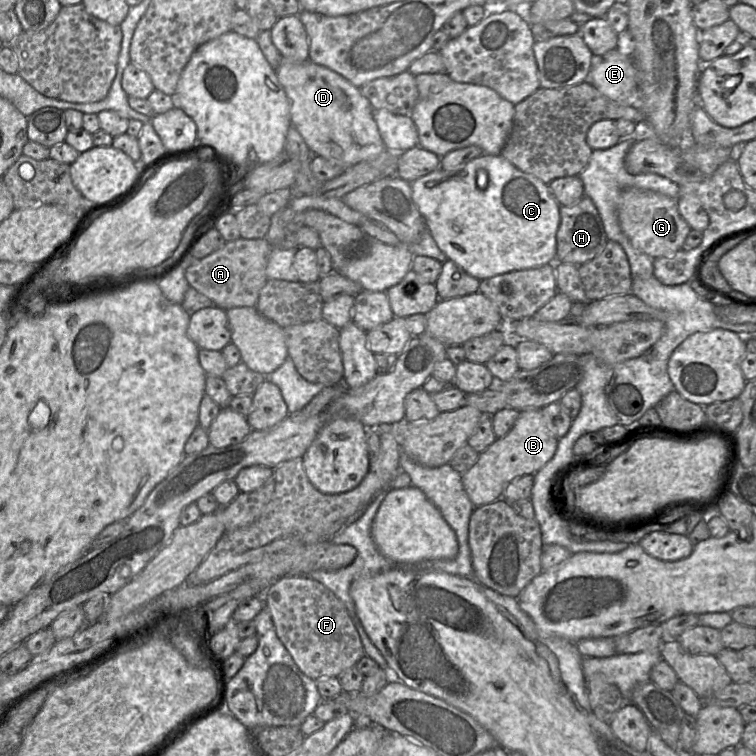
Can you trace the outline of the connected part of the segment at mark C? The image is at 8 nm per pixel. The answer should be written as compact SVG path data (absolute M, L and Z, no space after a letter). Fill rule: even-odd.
M482 154L466 163L462 168L447 171L438 168L435 171L410 183L411 194L415 205L424 219L427 230L447 258L460 266L467 274L484 280L496 275L538 268L545 264L556 263L556 233L560 225L560 205L553 197L548 184L532 174L523 172L505 159L502 155Z

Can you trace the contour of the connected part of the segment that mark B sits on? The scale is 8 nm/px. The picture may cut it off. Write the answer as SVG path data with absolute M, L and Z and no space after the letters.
M541 409L520 411L512 429L479 454L477 462L462 475L463 487L474 507L502 498L505 487L514 478L535 474L554 456L558 438L549 430Z

